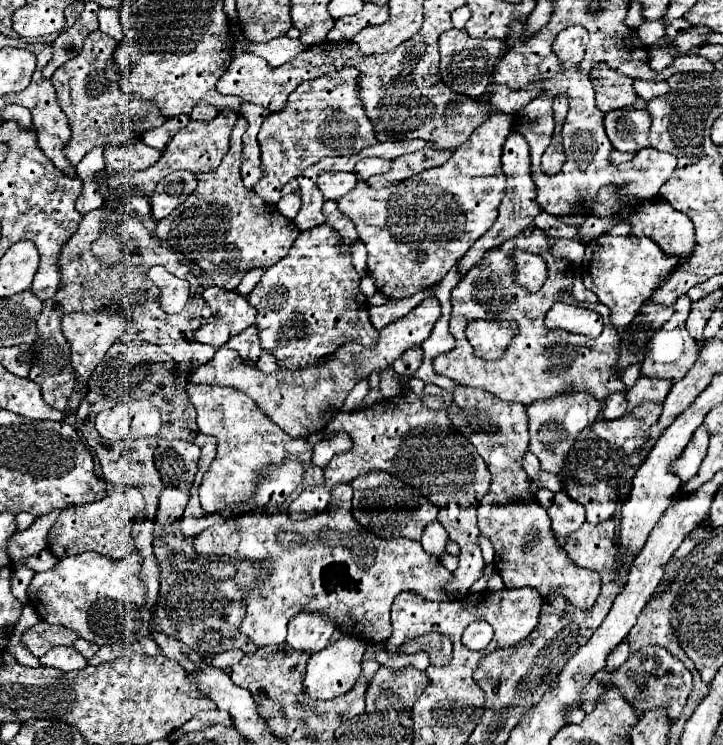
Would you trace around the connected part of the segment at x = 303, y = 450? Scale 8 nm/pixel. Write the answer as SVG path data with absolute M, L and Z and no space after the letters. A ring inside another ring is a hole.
M188 382L186 392L198 412L198 430L204 430L204 434L212 434L218 440L218 456L212 462L210 470L204 474L200 486L200 504L206 512L214 514L248 500L254 492L254 480L258 476L258 470L270 466L270 462L284 460L286 454L300 458L306 466L306 476L300 488L324 482L322 468L312 464L312 446L308 444L308 440L284 434L284 430L272 424L272 420L268 420L268 416L256 406L256 402L238 388Z

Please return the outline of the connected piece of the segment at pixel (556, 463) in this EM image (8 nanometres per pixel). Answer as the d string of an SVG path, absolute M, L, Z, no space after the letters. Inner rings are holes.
M574 392L574 394L564 394L552 400L542 400L538 404L528 406L528 418L530 418L530 444L528 450L540 458L540 470L542 472L552 472L560 474L564 468L564 460L576 440L576 436L592 426L598 418L600 404L596 398Z

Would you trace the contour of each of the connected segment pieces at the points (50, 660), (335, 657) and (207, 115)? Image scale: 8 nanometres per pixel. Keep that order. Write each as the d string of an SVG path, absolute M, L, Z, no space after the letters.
M56 646L52 648L50 652L46 652L40 662L44 666L52 666L52 668L58 668L62 672L72 672L72 670L80 670L86 666L86 660L84 656L74 650L72 646Z
M342 636L340 640L330 642L324 650L314 652L306 664L304 692L318 700L328 700L346 694L360 676L360 662L364 652L366 652L366 644L362 640L356 640L354 636Z
M200 102L200 104L190 112L190 118L192 118L192 120L200 120L200 122L210 122L210 120L214 120L216 116L218 116L218 110L212 108L210 104L204 104L204 102Z

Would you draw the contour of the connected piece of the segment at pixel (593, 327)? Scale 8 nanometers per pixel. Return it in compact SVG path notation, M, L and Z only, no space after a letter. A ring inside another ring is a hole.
M556 302L546 314L546 326L564 328L569 332L595 338L601 334L604 323L600 314L588 308L566 304L566 302ZM560 320L566 320L566 322L560 322Z

